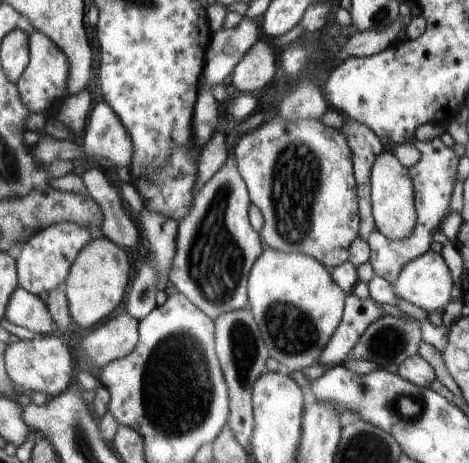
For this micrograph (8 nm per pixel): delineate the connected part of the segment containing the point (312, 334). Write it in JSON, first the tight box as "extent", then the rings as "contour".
{"extent":[247,246,347,372],"contour":[[[263,246],[262,253],[252,264],[247,294],[251,312],[265,341],[269,357],[273,357],[290,372],[316,364],[322,350],[328,345],[343,318],[347,293],[334,283],[329,269],[306,254],[287,254]]]}

